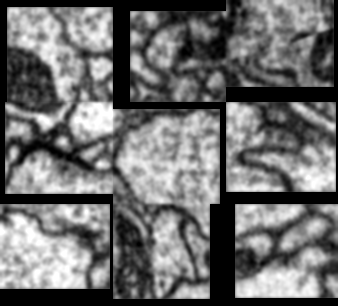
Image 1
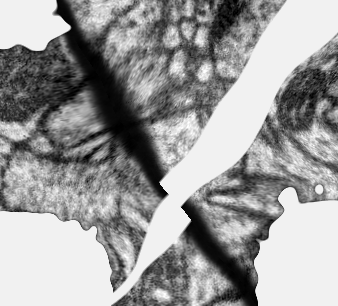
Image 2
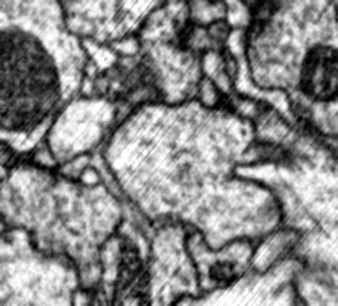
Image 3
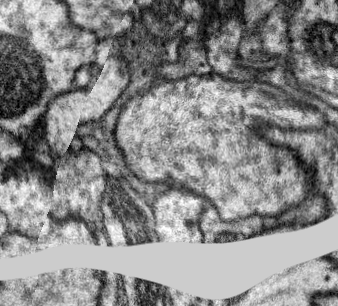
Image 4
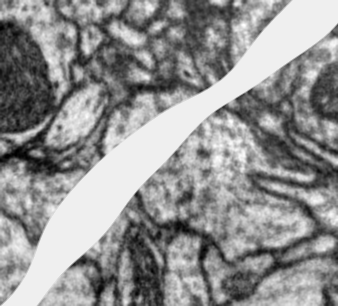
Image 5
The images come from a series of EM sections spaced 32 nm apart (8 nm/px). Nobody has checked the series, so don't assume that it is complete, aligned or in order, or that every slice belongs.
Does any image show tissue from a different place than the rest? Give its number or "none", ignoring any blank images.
none

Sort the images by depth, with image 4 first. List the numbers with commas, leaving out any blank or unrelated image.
4, 5, 1, 3, 2

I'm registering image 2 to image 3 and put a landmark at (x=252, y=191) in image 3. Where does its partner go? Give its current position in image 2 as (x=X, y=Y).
(x=242, y=217)

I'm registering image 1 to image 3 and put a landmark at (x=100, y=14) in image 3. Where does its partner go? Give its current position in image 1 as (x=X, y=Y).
(x=95, y=24)

